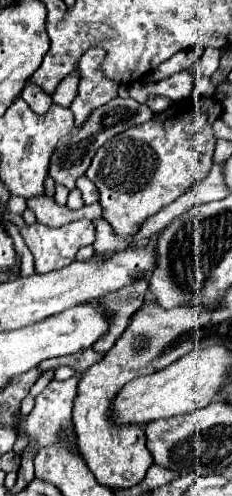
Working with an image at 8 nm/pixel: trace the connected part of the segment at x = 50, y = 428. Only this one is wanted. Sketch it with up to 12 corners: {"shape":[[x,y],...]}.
{"shape":[[77,378],[51,380],[27,418],[17,414],[35,452],[73,426]]}

